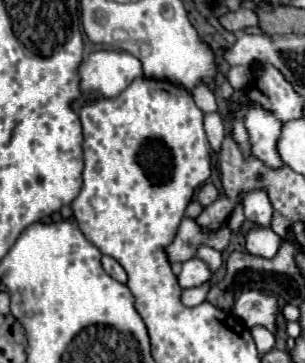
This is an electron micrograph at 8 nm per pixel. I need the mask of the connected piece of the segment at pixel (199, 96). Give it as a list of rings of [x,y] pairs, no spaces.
[[[200,82],[194,87],[192,96],[202,112],[215,112],[219,108],[214,92],[204,82]]]

